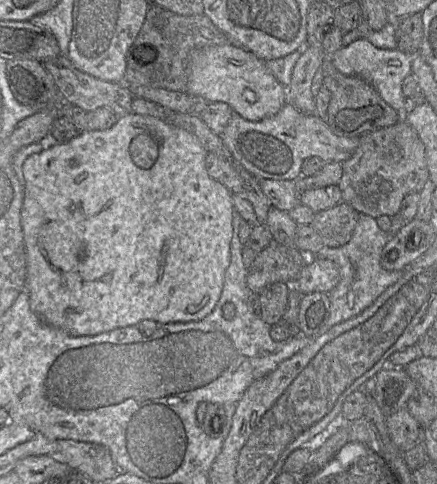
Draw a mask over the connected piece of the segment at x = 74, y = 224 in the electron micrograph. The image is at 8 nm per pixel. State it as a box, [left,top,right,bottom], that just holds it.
[21,113,233,336]

